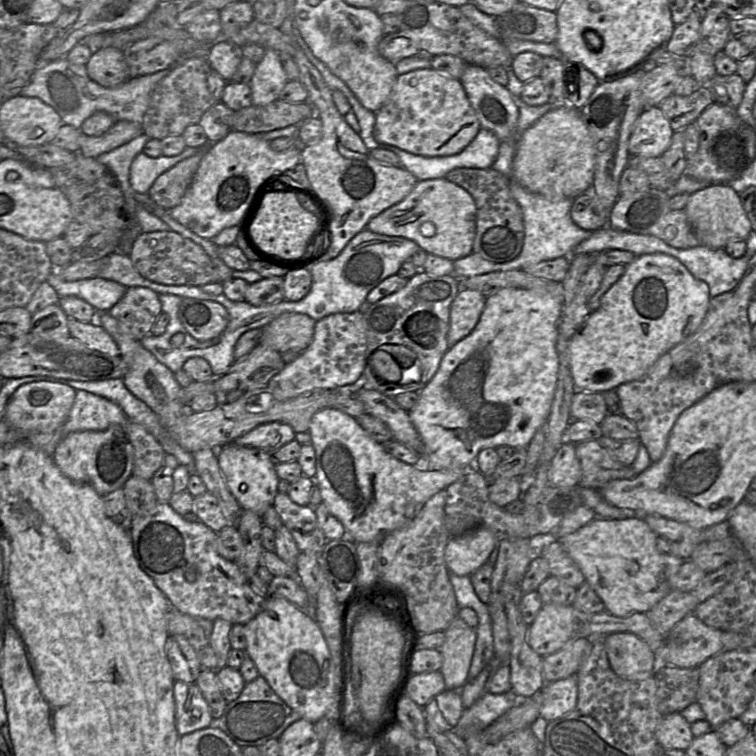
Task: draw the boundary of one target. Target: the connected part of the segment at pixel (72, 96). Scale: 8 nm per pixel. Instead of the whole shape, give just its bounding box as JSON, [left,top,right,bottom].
[19,57,172,129]

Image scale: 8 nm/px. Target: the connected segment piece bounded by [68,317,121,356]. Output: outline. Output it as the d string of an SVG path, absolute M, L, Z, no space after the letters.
M69 317L68 329L72 337L81 341L88 348L110 356L121 356L120 349L115 340L100 325L81 322Z

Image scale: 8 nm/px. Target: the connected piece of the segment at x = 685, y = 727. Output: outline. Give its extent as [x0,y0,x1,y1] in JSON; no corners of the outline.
[655,713,694,750]

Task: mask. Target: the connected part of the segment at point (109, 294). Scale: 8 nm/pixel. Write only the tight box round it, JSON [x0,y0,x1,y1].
[47,266,127,312]

